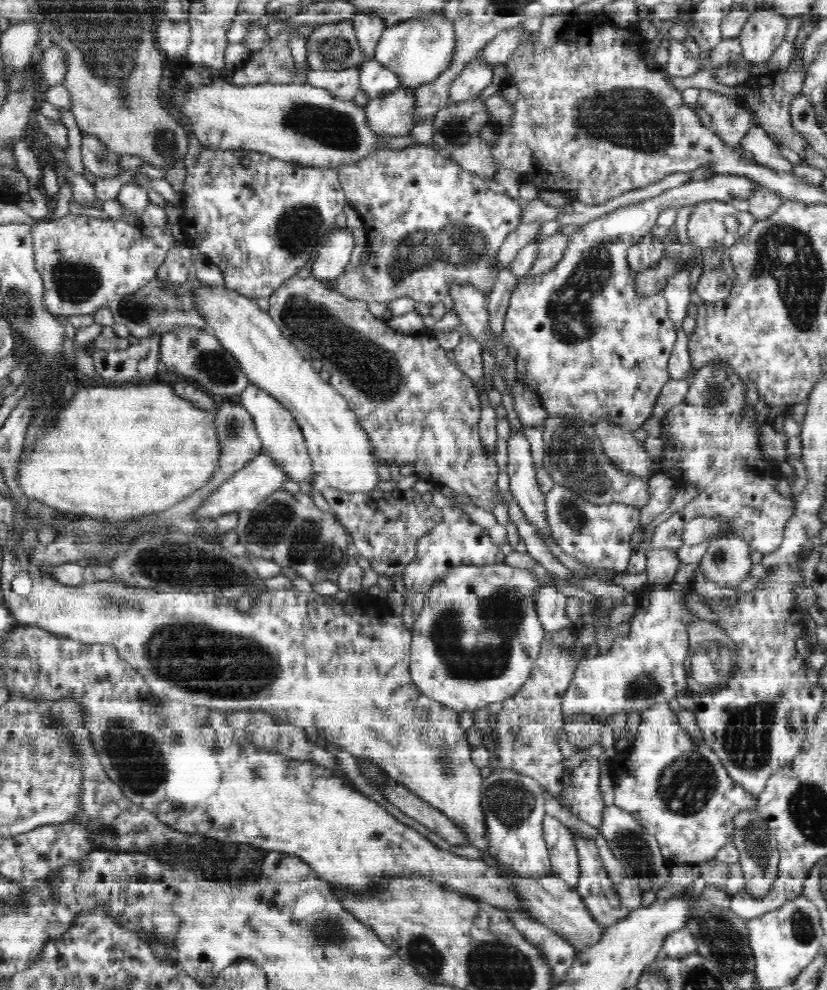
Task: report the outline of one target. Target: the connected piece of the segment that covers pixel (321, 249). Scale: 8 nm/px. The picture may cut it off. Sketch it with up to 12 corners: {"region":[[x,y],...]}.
{"region":[[348,227],[330,233],[309,265],[327,283],[342,276],[354,252]]}

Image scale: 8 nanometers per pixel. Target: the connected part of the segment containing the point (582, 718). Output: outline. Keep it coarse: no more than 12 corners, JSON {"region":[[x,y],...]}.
{"region":[[593,713],[564,720],[568,740],[586,750],[599,743],[601,727]]}

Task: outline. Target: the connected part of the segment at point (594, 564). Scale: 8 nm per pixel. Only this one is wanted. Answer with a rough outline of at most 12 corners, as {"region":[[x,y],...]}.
{"region":[[555,484],[554,544],[594,569],[627,571],[642,510],[598,506]]}

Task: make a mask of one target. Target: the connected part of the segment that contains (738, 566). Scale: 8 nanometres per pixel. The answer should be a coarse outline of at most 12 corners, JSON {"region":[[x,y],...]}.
{"region":[[721,535],[707,546],[700,569],[718,587],[750,576],[744,539]]}

